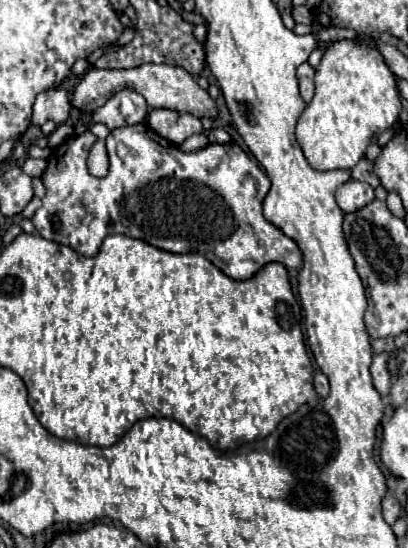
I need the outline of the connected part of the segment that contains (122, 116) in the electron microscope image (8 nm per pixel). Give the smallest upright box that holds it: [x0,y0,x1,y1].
[74,89,148,133]

